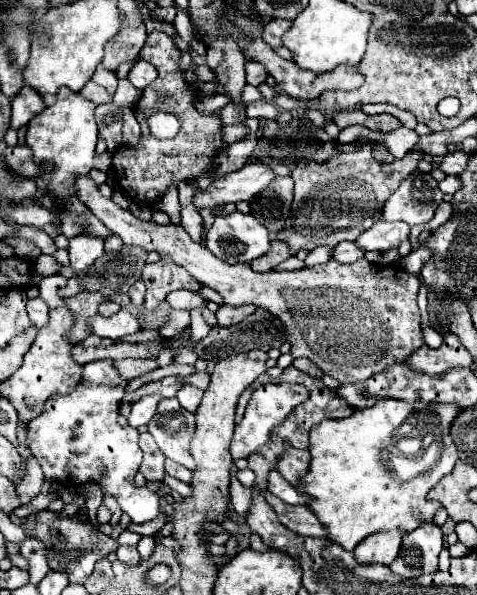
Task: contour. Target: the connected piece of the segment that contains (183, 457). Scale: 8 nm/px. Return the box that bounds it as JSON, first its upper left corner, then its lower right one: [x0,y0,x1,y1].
[149,399,193,469]

